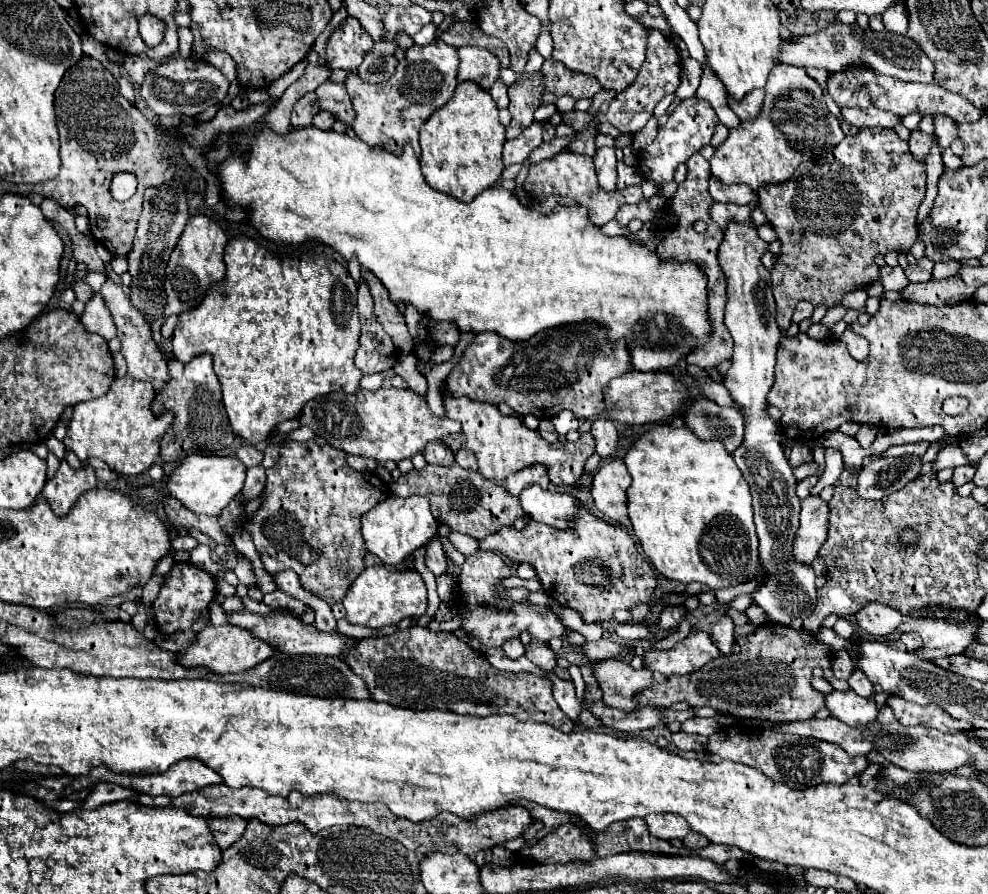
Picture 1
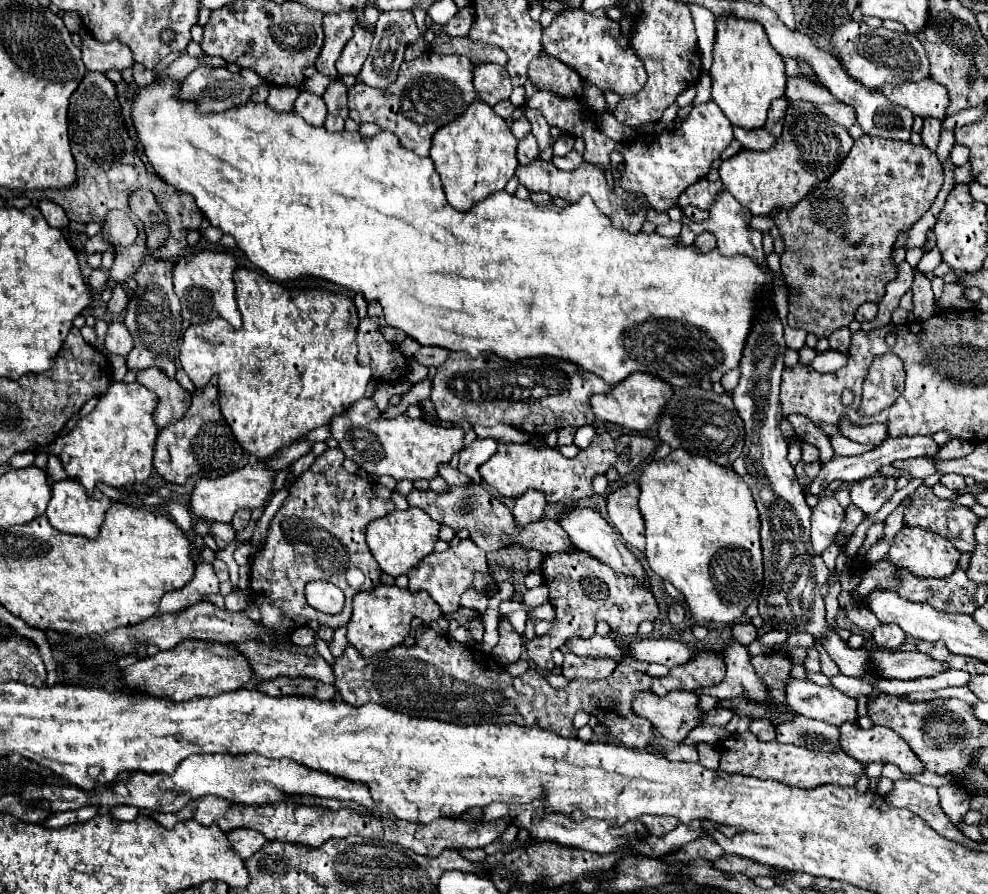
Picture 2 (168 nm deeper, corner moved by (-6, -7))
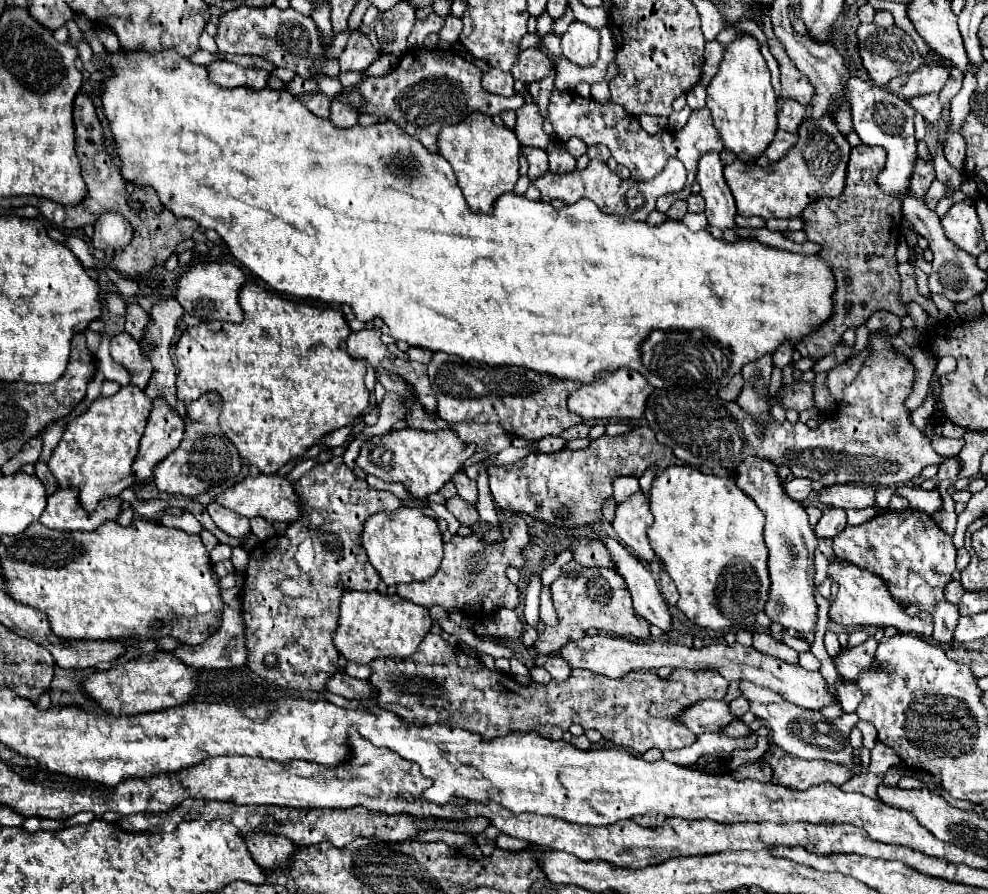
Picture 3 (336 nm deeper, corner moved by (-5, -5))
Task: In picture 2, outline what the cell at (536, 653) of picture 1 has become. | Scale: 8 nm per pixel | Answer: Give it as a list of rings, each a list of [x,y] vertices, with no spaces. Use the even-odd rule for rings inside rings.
[[[573,550],[573,552],[559,552],[559,554],[547,554],[543,558],[543,578],[549,586],[549,602],[555,608],[555,626],[545,634],[537,636],[529,642],[525,642],[529,660],[539,670],[553,670],[553,650],[561,648],[569,638],[591,638],[595,634],[595,624],[599,620],[605,620],[611,626],[611,632],[617,636],[635,636],[637,628],[643,620],[655,620],[657,600],[639,584],[633,584],[629,576],[621,576],[619,572],[609,570],[609,566],[601,564],[599,560],[593,560],[591,556],[585,556],[585,552]]]

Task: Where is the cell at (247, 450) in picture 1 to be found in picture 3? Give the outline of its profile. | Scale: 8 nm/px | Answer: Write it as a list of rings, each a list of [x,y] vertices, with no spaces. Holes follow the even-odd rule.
[[[344,426],[344,428],[340,428],[340,430],[332,430],[330,434],[326,434],[326,436],[324,436],[322,444],[324,444],[324,446],[328,446],[328,448],[342,446],[342,444],[346,442],[348,434],[350,434],[350,428],[352,428],[352,426]]]

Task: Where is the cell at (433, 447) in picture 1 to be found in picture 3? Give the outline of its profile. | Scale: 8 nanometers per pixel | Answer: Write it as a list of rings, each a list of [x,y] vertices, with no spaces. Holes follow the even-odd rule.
[[[456,472],[454,476],[452,476],[452,482],[454,482],[454,486],[456,486],[456,490],[458,490],[458,494],[466,500],[466,502],[470,502],[470,504],[474,504],[476,500],[478,500],[478,488],[476,488],[476,480],[470,480],[464,472]]]

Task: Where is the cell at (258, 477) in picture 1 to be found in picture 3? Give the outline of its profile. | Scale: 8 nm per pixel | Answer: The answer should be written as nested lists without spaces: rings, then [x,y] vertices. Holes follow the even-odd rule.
[[[212,502],[208,504],[208,514],[212,516],[214,524],[226,532],[228,536],[234,536],[234,538],[244,538],[248,532],[250,532],[250,520],[240,516],[240,514],[234,514],[232,510],[226,510],[222,508],[220,504]]]

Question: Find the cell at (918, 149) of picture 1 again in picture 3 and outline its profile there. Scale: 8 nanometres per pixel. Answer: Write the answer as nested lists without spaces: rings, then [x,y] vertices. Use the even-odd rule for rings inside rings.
[[[926,94],[926,96],[918,96],[918,98],[910,98],[910,106],[924,116],[926,122],[936,124],[940,120],[942,114],[942,106],[938,102],[938,94]]]

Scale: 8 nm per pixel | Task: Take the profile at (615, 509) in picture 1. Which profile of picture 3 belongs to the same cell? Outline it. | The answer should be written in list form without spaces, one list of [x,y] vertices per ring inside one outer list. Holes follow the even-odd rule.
[[[642,492],[632,494],[630,498],[616,506],[612,526],[618,538],[644,562],[652,562],[656,558],[646,538],[646,528],[652,526],[652,522],[654,518],[650,512],[648,496]]]

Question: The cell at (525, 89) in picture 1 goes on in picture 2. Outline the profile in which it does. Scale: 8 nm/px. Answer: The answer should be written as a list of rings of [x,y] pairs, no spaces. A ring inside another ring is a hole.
[[[529,134],[525,140],[519,140],[519,148],[517,148],[517,160],[519,164],[531,164],[533,160],[537,160],[541,154],[539,146],[537,146],[537,140],[533,134]]]

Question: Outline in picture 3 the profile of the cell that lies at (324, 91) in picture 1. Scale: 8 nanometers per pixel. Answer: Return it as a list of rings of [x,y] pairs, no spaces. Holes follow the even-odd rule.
[[[276,6],[232,8],[220,16],[218,32],[216,32],[214,40],[216,40],[220,52],[260,56],[260,58],[272,62],[276,68],[290,68],[298,76],[316,80],[316,84],[320,86],[320,92],[324,96],[328,96],[330,100],[334,100],[342,92],[342,84],[338,78],[312,72],[314,60],[318,60],[324,52],[320,30],[316,28],[316,22],[312,22],[310,16],[302,16],[300,12],[296,12],[292,8],[286,8],[286,10],[280,10]]]

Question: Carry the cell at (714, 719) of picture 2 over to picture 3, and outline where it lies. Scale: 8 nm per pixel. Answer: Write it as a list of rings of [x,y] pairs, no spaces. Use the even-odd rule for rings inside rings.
[[[738,696],[738,698],[734,698],[730,704],[730,710],[732,710],[732,716],[734,716],[734,720],[738,720],[744,712],[748,712],[748,708],[750,708],[750,704],[748,704],[748,700],[744,698],[744,696]]]

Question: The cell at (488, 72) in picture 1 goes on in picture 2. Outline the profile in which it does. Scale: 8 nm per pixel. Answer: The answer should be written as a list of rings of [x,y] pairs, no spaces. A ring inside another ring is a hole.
[[[485,64],[485,66],[475,66],[475,78],[473,84],[479,92],[479,98],[489,104],[495,106],[501,100],[507,100],[511,96],[511,80],[509,74],[505,72],[503,66],[499,64]]]

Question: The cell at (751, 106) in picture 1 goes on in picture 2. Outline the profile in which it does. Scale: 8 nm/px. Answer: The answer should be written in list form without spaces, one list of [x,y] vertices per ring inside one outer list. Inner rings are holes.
[[[777,98],[771,108],[769,108],[769,114],[767,114],[767,126],[765,130],[773,132],[773,136],[781,136],[781,128],[783,128],[783,122],[785,122],[785,112],[787,112],[789,104],[785,102],[785,98]]]

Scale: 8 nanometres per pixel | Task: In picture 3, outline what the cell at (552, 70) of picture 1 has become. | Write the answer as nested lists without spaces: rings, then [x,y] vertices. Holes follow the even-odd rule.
[[[528,48],[520,54],[518,64],[512,68],[514,80],[520,80],[524,84],[538,82],[540,78],[546,78],[554,70],[554,62],[540,52],[538,48]]]

